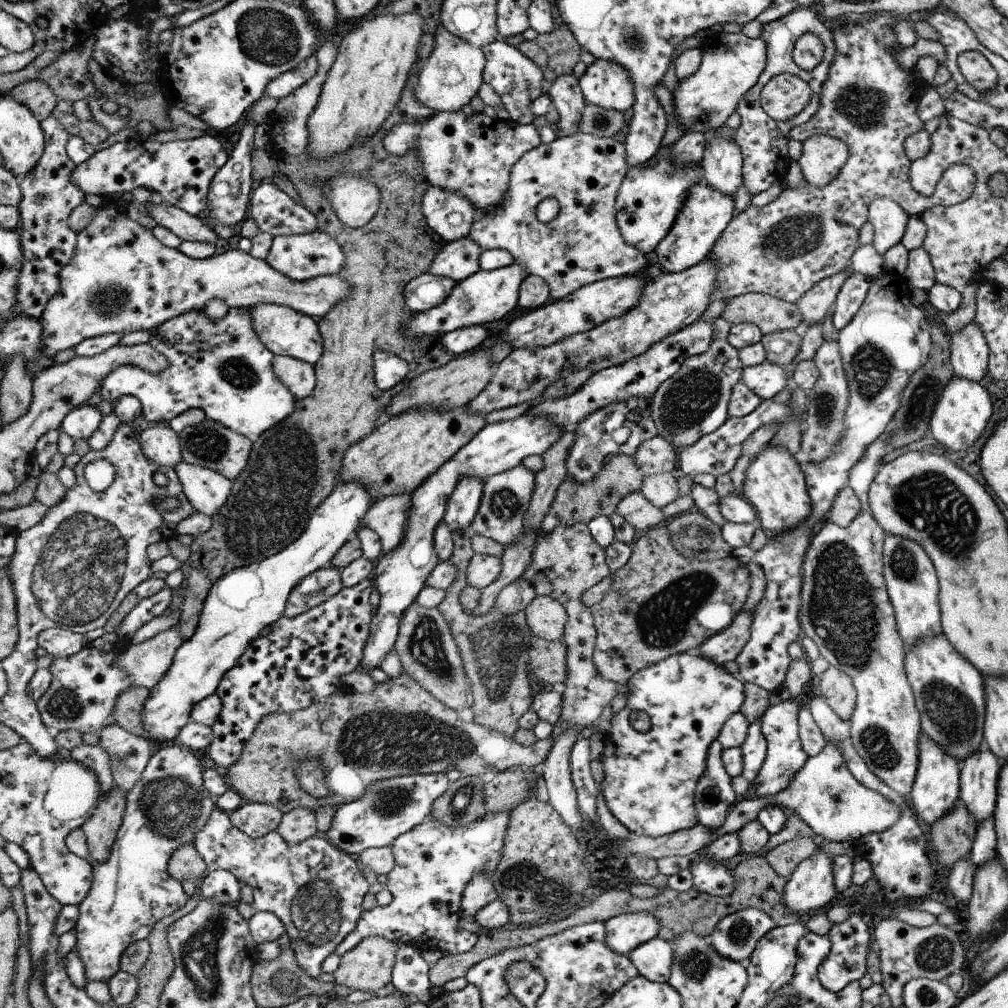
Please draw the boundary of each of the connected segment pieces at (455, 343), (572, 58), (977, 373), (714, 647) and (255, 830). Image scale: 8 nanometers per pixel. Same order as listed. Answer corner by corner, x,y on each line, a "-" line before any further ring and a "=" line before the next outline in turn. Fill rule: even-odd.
471,325
444,334
441,343
445,351
457,358
464,355
464,352
478,349
488,337
489,333
484,325
=
557,8
552,17
555,25
554,31
539,34
536,38
537,46
542,48
547,55
541,87
542,94
546,95
549,95
549,89
559,77
573,74
574,67
581,62
580,55
583,51
=
973,321
958,330
956,334
949,334
951,342
951,369
953,375
966,378
971,382
979,382
988,374
989,347
982,330
=
744,609
723,632
707,639
696,652
716,665
734,661
751,638
754,612
=
247,802
229,814
233,826
252,839
265,836
271,831
277,831
282,816
283,813
274,806

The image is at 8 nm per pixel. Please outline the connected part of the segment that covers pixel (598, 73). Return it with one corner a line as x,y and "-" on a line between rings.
597,59
579,80
587,104
624,113
635,104
634,86
626,68

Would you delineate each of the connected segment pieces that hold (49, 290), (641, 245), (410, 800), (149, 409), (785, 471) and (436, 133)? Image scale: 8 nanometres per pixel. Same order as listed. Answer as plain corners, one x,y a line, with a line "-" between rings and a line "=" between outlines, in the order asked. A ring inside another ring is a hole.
53,115
40,124
45,134
45,153
30,175
19,178
23,198
17,207
21,219
17,231
23,260
18,275
15,313
35,320
42,317
49,300
60,291
59,273
76,254
78,233
70,230
68,216
78,204
84,202
83,190
72,180
77,166
67,151
72,137
=
671,146
662,149
659,154
658,163
655,167
630,167
626,177
620,186
616,198
616,223
622,239
632,247
639,250
644,256
655,251
658,244
666,237
670,228
677,220
677,216
681,212
681,207
685,203
685,199
689,195
689,189
695,183
702,181
701,164
696,169
690,169
689,165
676,167
671,156
=
444,773
403,775
381,779
366,788
364,795
339,806
326,839
340,851
356,857
371,847
391,847
401,835
426,822
432,804
448,790
451,782
=
230,308
228,314
220,320
211,320
204,310
186,312
176,316
152,332
149,344
169,361
169,368
159,374
145,372
133,365
116,368
110,376
104,378
100,388
102,398
115,404
121,396
135,396
142,404
142,414
148,422
168,424
173,419
192,408
200,408
207,419
243,436
261,437
266,431
282,423
294,412
296,398
282,384
273,372
273,360
276,356
266,348
253,328
251,308
=
765,445
762,448
746,470
742,496
756,510
760,528
768,535
776,536
794,530
811,515
811,499
805,475
785,447
=
462,111
437,113
434,117
422,123
403,123
395,127
385,137
384,146
389,153
400,156
407,151
416,149
423,165
427,182
432,187
445,189
446,191
460,192
462,197
476,208
476,219
484,213
492,213
505,198
509,188
510,174
518,160
530,150
541,145
540,134
532,123
526,125
510,124
491,119
482,113
473,113
471,116

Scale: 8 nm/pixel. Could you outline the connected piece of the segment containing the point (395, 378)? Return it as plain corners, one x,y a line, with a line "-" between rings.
376,353
376,384
382,391
397,387
408,373
409,366
403,355

